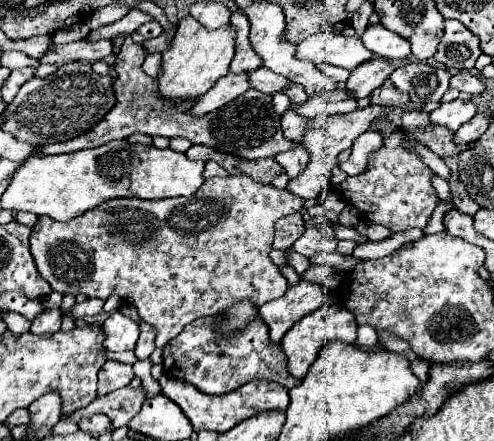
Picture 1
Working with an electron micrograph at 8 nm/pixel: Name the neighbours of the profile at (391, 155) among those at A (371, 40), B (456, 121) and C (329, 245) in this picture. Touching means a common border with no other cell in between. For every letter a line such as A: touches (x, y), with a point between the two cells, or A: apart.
A: apart
B: apart
C: apart

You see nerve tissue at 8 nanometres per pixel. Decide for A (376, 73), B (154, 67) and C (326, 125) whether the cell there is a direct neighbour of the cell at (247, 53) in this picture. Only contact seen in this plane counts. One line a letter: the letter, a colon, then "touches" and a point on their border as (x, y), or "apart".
A: apart
B: apart
C: apart

